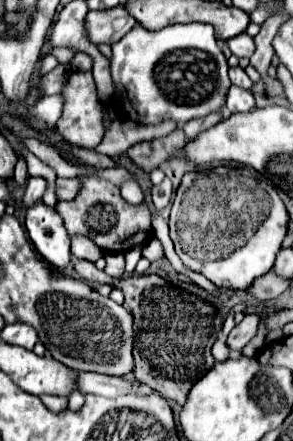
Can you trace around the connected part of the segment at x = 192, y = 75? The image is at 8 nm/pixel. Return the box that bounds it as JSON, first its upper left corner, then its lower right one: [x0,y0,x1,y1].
[110,24,230,126]

